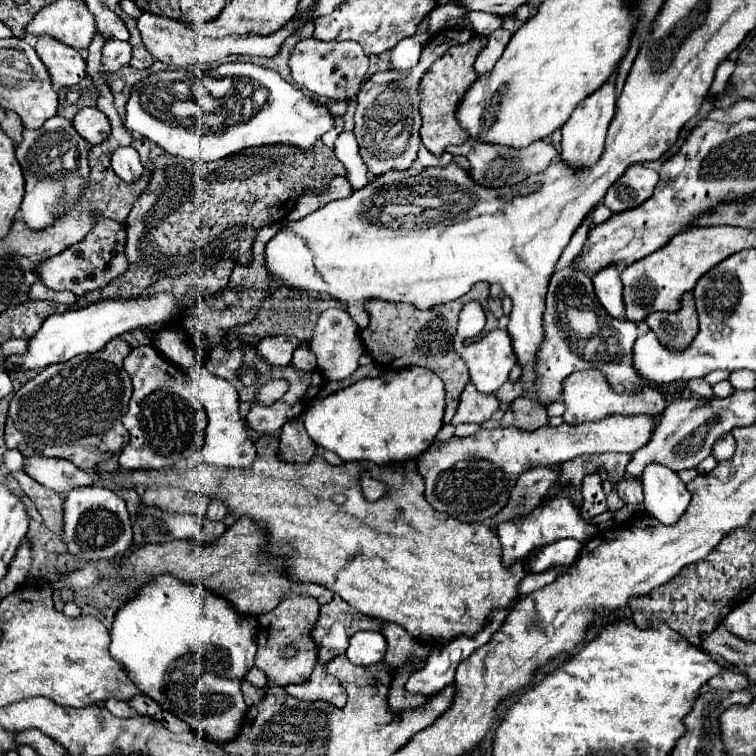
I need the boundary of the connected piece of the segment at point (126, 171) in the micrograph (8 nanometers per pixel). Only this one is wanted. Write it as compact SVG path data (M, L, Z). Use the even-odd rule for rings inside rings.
M120 146L112 154L112 168L124 182L134 182L142 176L142 164L138 158L138 152L132 146Z

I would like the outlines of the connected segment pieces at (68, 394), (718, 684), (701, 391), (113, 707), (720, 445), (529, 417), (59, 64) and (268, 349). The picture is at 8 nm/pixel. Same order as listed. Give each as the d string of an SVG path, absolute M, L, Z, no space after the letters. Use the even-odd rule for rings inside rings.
M122 338L110 340L100 352L76 356L64 364L54 364L44 368L38 376L28 380L10 400L4 440L8 448L20 450L24 456L44 456L44 458L66 458L80 466L82 470L94 470L98 462L108 460L118 454L130 440L128 430L122 426L122 416L126 414L128 400L132 394L132 382L128 372L124 372L124 358L130 354L130 346Z
M726 670L724 674L720 676L714 676L710 682L708 682L714 690L726 690L726 692L736 692L736 690L746 690L748 688L748 678L740 672L732 672L732 670Z
M695 378L687 382L687 388L692 394L700 395L702 398L713 398L712 386L703 378Z
M108 700L106 708L118 716L118 718L126 718L126 716L138 716L138 712L128 704L128 702L120 702L120 700Z
M726 434L724 438L720 438L714 448L712 448L712 456L718 460L718 462L724 462L724 460L730 460L734 456L734 436L732 434Z
M526 396L516 398L500 420L502 426L516 426L522 430L536 430L540 426L546 426L546 422L546 408L538 406L538 402L532 402Z
M38 36L36 52L48 66L54 88L76 86L86 76L86 64L78 50L52 40L52 36Z
M266 336L258 342L258 352L262 358L268 360L272 366L286 366L292 360L292 352L296 346L300 346L294 336Z

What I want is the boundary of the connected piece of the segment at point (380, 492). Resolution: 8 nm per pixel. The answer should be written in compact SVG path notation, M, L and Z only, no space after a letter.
M364 470L364 472L360 474L360 488L362 488L362 494L364 494L368 500L378 500L378 498L382 498L384 494L388 494L386 484L380 482L380 480L376 480L376 478L372 478L372 476L370 476L370 470Z

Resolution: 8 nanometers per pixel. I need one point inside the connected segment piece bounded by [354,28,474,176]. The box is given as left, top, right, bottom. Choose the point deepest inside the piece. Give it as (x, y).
(387, 120)

